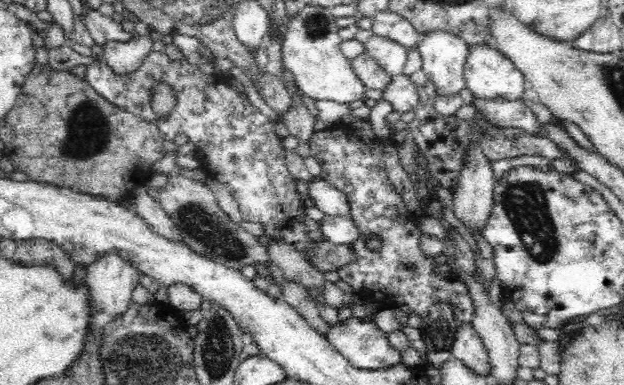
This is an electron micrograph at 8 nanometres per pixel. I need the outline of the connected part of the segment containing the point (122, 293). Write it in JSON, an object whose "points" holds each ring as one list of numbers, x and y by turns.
{"points":[[109,249,101,256,89,264,86,268,87,273,84,279,88,281,89,289,91,289,91,299,95,299,97,307,101,314,109,314,111,318,121,316,123,312,127,312,129,304,131,304,131,292,137,288,139,284,140,272,136,265,125,259,117,249]]}

